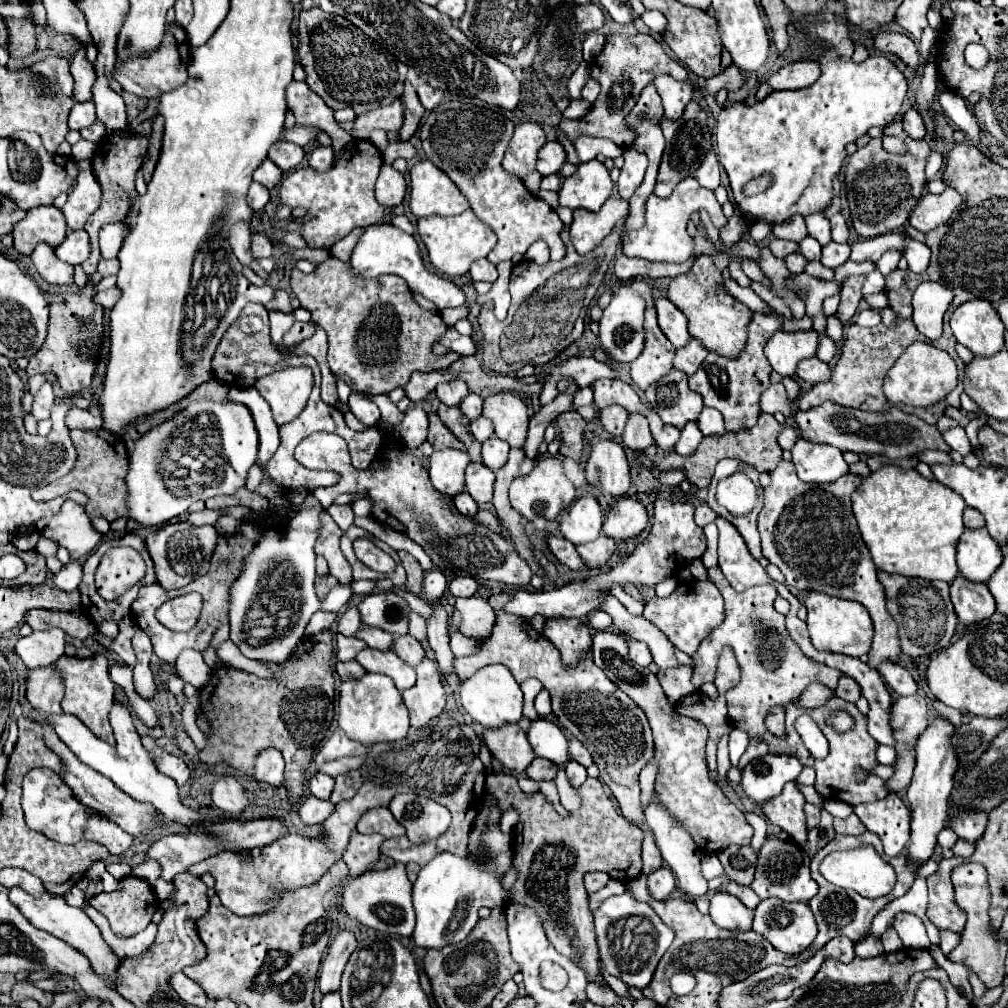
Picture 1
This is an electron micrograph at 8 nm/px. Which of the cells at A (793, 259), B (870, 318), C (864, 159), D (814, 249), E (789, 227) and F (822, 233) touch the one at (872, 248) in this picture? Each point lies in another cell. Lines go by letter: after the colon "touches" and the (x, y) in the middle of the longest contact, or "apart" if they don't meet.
A: apart
B: apart
C: touches (882, 233)
D: apart
E: apart
F: apart

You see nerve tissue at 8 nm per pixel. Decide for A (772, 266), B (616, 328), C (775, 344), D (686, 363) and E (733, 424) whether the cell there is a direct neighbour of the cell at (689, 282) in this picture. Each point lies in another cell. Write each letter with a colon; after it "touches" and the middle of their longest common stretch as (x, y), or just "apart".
A: apart
B: apart
C: apart
D: touches (701, 342)
E: touches (742, 348)

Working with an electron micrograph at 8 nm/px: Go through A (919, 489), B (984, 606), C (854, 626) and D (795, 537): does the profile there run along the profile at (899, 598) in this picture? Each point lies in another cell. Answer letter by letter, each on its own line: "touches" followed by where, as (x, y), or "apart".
A: touches (913, 577)
B: touches (953, 605)
C: apart
D: touches (889, 613)

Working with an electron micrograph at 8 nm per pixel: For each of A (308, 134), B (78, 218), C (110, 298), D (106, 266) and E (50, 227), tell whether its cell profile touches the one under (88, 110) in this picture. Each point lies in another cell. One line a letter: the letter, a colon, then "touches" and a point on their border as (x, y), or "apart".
A: apart
B: apart
C: apart
D: apart
E: apart

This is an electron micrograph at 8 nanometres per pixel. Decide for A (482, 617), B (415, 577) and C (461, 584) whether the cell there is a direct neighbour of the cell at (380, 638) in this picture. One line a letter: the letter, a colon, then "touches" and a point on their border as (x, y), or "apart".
A: apart
B: apart
C: apart

